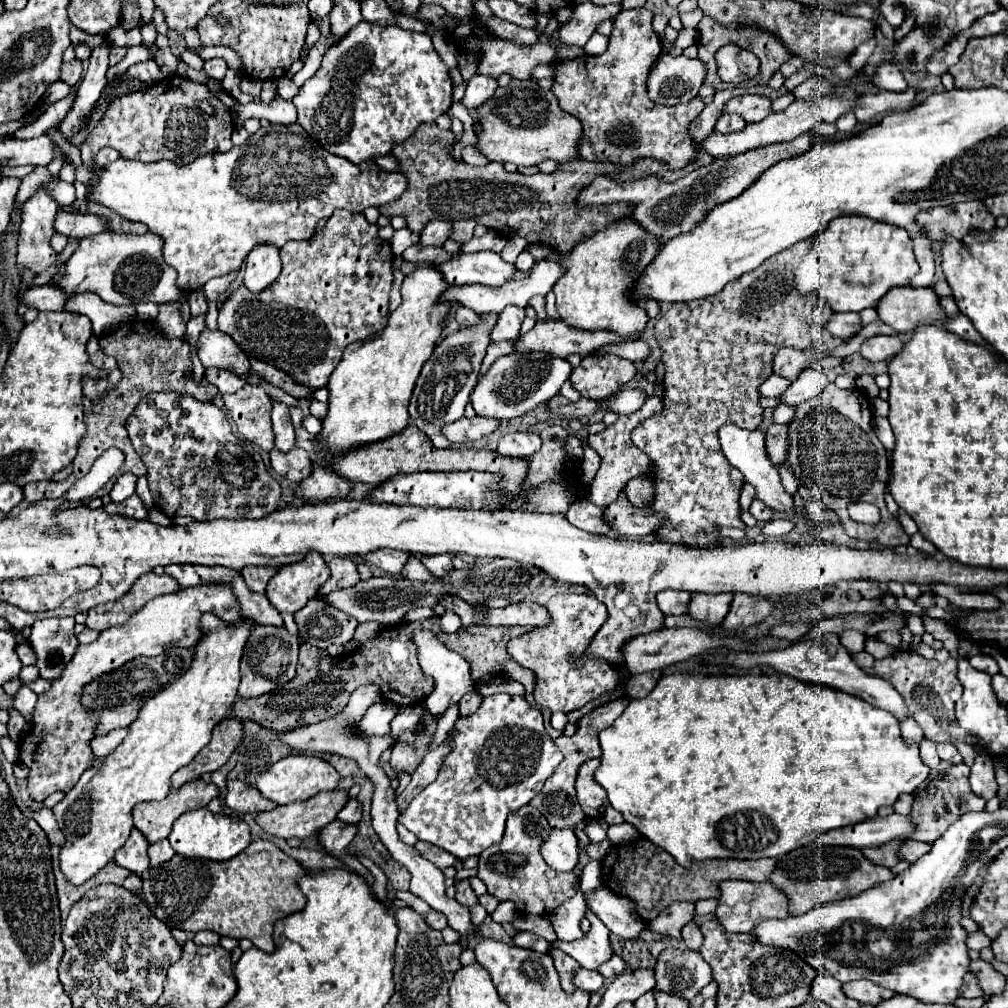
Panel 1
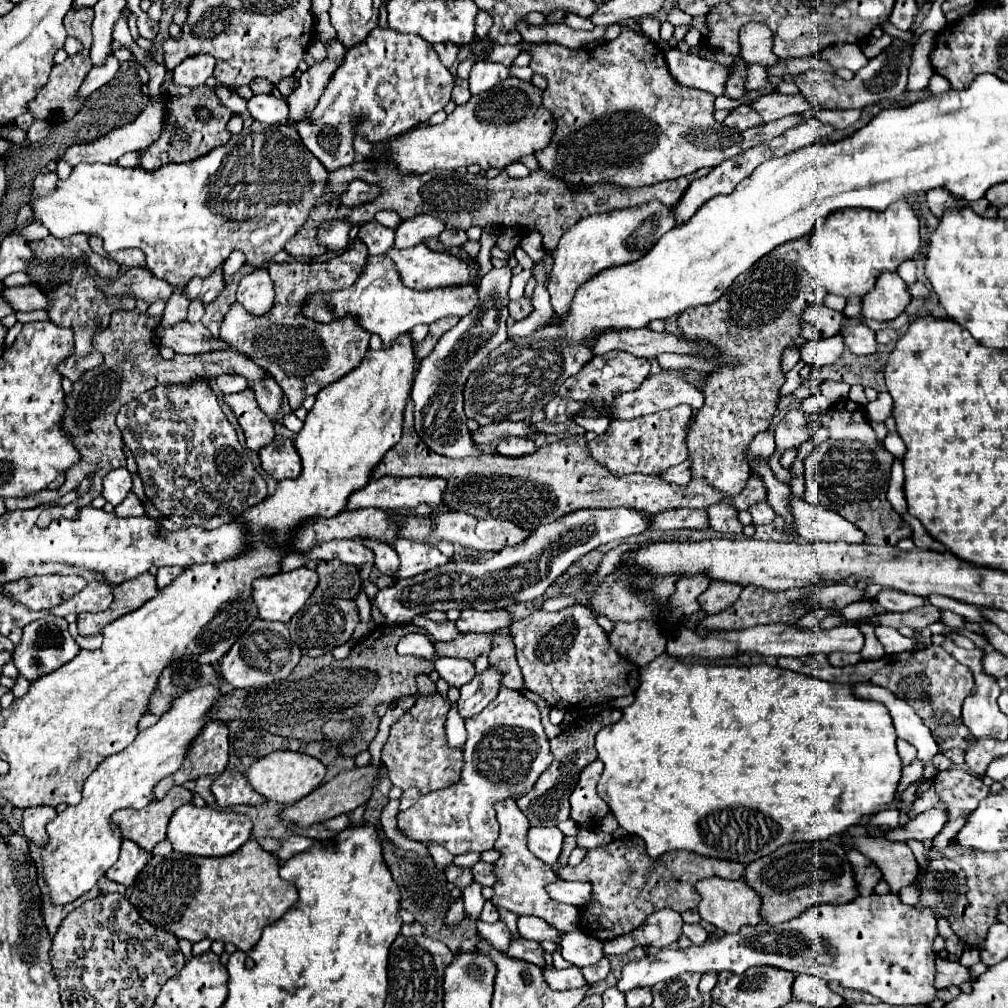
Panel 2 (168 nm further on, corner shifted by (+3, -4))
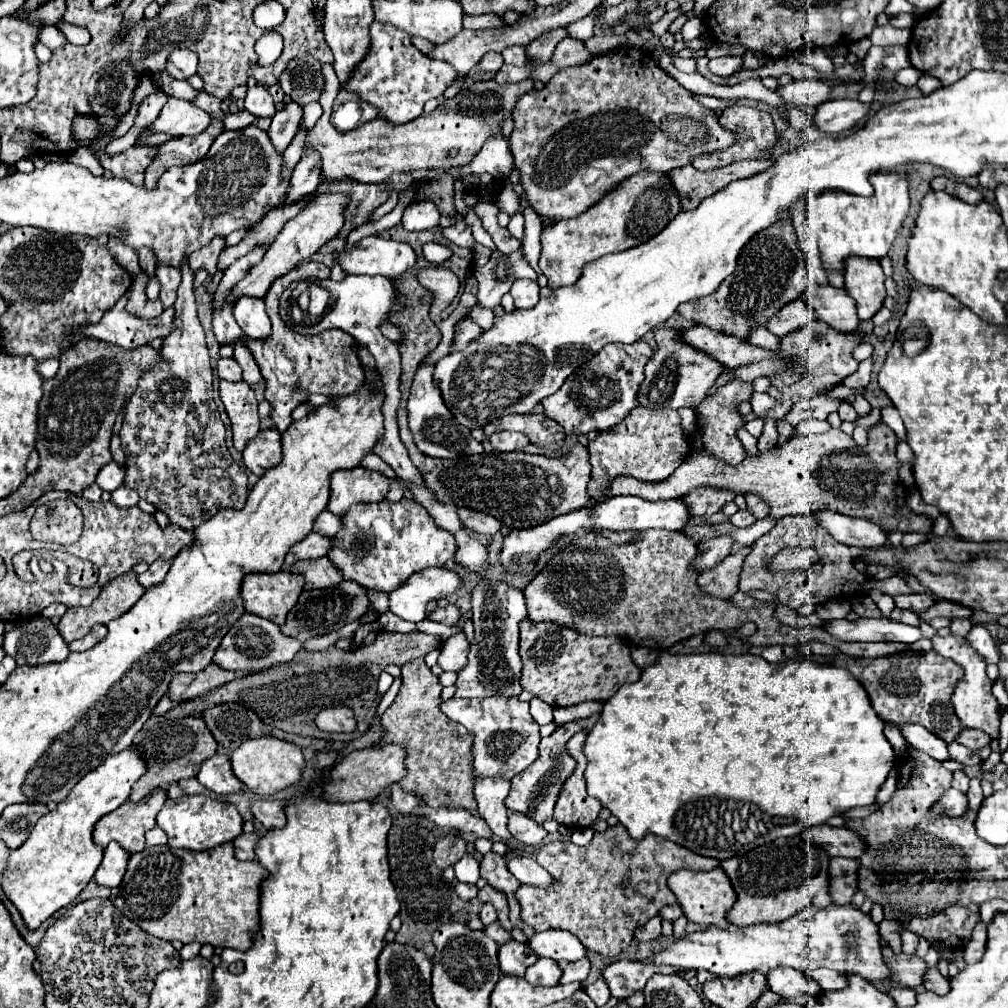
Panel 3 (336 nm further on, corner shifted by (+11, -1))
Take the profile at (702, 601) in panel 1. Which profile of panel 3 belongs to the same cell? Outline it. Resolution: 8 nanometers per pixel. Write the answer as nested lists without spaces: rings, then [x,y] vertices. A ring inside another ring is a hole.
[[[749,548],[739,550],[735,554],[729,554],[723,562],[719,562],[713,570],[703,572],[697,578],[697,586],[701,592],[713,596],[713,598],[731,598],[737,592],[737,582],[739,582],[739,572],[743,566],[743,558],[747,556]]]

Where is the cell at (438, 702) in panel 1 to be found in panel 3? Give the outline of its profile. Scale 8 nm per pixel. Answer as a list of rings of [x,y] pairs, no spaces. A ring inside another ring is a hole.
[[[465,634],[451,636],[445,640],[445,646],[439,654],[439,666],[445,672],[461,672],[467,666],[467,654],[469,654],[469,642],[465,640]]]

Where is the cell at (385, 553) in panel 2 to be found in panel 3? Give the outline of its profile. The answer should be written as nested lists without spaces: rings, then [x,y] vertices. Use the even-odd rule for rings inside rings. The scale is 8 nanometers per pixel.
[[[325,510],[325,514],[321,514],[321,518],[317,518],[317,526],[313,526],[313,528],[315,528],[315,532],[333,538],[333,536],[337,536],[337,532],[343,530],[343,522],[339,516]]]

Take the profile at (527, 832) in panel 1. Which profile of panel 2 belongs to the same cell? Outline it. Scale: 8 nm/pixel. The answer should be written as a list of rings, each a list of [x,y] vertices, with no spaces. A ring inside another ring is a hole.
[[[505,799],[495,805],[497,821],[501,825],[499,839],[495,843],[495,849],[501,851],[499,861],[495,863],[495,873],[497,873],[497,883],[493,885],[493,905],[505,907],[517,915],[537,915],[541,917],[547,925],[551,925],[557,931],[569,931],[577,929],[577,907],[565,905],[551,901],[549,895],[545,893],[545,885],[557,881],[559,877],[555,875],[555,869],[551,865],[545,865],[541,859],[537,859],[529,849],[527,849],[527,831],[529,831],[529,819],[517,809],[515,799]]]

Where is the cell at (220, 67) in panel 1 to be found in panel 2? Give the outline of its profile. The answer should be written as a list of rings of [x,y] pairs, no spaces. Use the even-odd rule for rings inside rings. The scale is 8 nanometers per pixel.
[[[193,55],[187,57],[185,61],[181,61],[175,69],[173,69],[173,81],[177,85],[185,85],[185,87],[199,87],[203,85],[215,69],[215,61],[209,55]]]

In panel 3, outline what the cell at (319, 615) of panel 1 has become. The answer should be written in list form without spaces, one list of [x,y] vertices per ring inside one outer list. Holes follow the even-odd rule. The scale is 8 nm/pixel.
[[[345,580],[339,586],[333,588],[333,594],[327,590],[311,590],[311,592],[303,592],[299,596],[297,606],[287,614],[287,622],[281,626],[285,636],[297,638],[299,642],[307,642],[315,636],[323,636],[327,632],[339,630],[343,628],[343,624],[349,624],[357,618],[361,618],[369,608],[369,598],[367,598],[367,590],[363,586],[359,586],[353,580]]]

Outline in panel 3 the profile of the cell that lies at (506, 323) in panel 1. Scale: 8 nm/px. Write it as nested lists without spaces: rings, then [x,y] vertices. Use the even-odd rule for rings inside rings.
[[[515,280],[511,286],[511,296],[517,310],[533,308],[539,302],[539,284],[535,280]]]

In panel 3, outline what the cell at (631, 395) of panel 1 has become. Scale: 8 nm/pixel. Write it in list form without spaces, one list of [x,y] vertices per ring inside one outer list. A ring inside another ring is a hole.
[[[661,328],[653,332],[657,342],[657,352],[645,366],[645,380],[641,382],[637,392],[639,406],[645,406],[645,408],[669,406],[673,410],[693,408],[707,396],[709,388],[721,374],[721,364],[717,360],[693,350],[691,346],[685,346],[677,338],[677,332],[679,330],[671,330],[671,328]]]

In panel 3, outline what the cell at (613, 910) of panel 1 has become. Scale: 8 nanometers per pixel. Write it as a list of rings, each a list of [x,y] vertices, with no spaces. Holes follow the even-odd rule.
[[[513,858],[513,862],[507,862],[509,872],[527,886],[537,886],[537,888],[553,888],[557,884],[551,874],[541,868],[533,858]]]

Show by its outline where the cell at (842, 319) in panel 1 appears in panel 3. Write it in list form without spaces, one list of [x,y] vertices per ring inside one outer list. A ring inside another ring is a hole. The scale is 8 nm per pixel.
[[[797,298],[789,302],[789,306],[783,306],[775,318],[767,322],[767,330],[771,330],[775,336],[783,338],[803,326],[807,326],[813,320],[813,312],[807,306],[805,298]]]

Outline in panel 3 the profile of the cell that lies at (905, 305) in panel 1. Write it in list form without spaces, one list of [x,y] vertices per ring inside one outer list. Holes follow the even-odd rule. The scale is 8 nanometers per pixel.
[[[857,256],[849,258],[849,262],[845,262],[845,288],[847,294],[857,302],[859,318],[873,318],[887,298],[885,274],[879,260]]]

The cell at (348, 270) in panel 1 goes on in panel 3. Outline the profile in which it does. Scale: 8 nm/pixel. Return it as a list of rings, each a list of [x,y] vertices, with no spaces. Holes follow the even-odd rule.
[[[301,262],[297,268],[289,270],[287,274],[279,276],[271,288],[265,294],[267,314],[271,318],[271,334],[269,338],[255,340],[249,336],[241,336],[241,342],[251,350],[257,366],[261,368],[261,374],[265,378],[265,398],[275,408],[271,412],[273,422],[277,424],[279,432],[285,432],[285,428],[293,422],[291,412],[307,400],[309,394],[323,394],[323,396],[343,396],[357,388],[361,388],[363,382],[363,368],[359,360],[359,352],[355,340],[345,334],[343,330],[327,330],[317,336],[303,336],[291,330],[281,318],[279,318],[279,296],[285,288],[289,288],[291,282],[301,278],[329,278],[331,270],[323,262]]]

